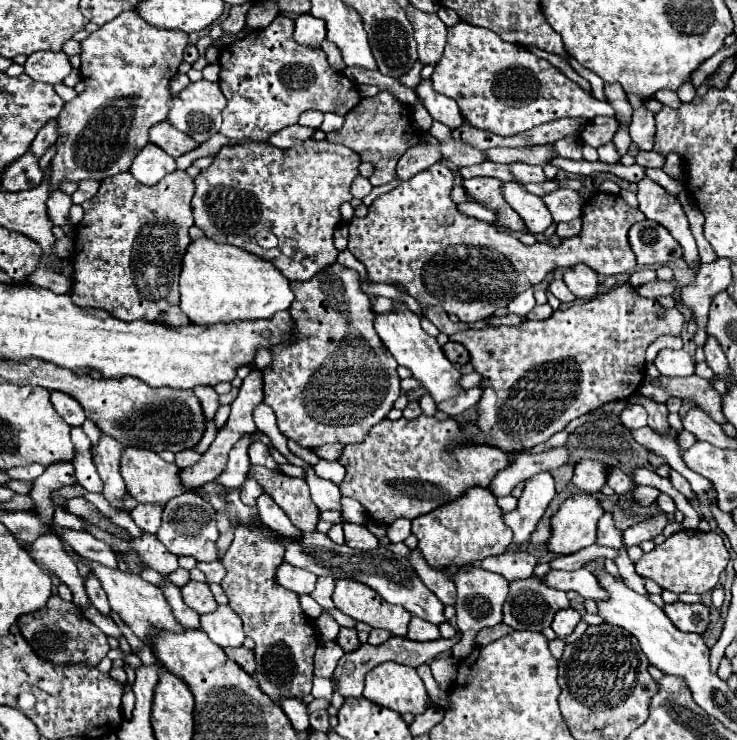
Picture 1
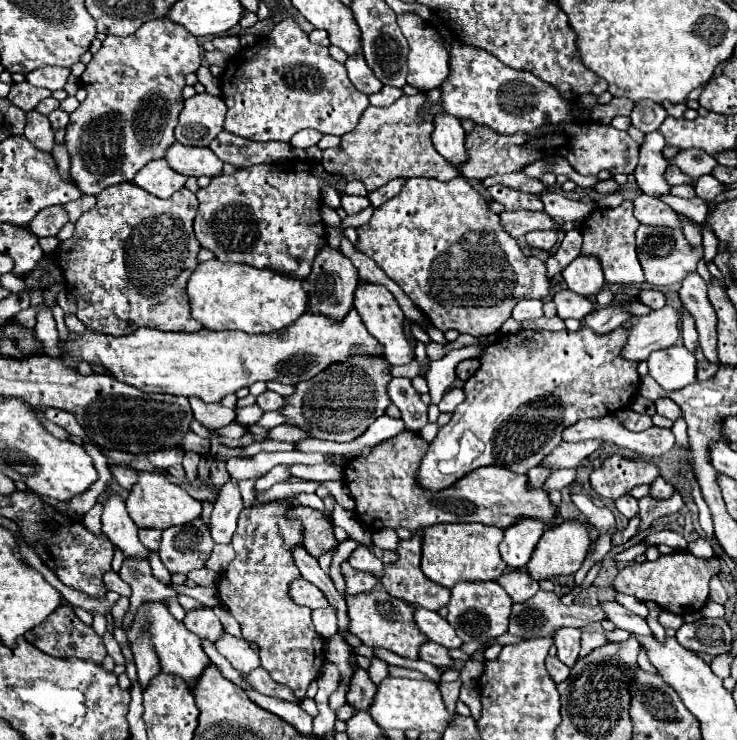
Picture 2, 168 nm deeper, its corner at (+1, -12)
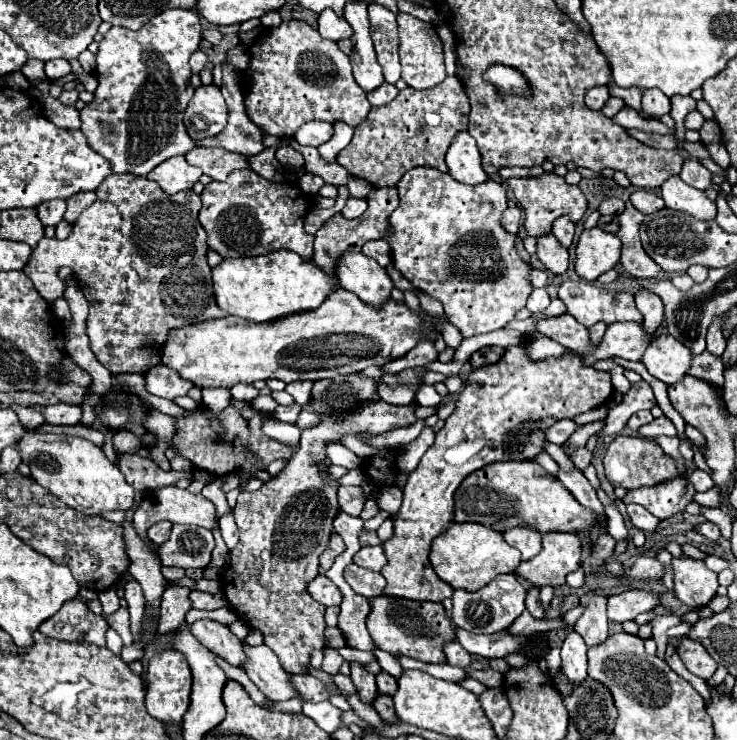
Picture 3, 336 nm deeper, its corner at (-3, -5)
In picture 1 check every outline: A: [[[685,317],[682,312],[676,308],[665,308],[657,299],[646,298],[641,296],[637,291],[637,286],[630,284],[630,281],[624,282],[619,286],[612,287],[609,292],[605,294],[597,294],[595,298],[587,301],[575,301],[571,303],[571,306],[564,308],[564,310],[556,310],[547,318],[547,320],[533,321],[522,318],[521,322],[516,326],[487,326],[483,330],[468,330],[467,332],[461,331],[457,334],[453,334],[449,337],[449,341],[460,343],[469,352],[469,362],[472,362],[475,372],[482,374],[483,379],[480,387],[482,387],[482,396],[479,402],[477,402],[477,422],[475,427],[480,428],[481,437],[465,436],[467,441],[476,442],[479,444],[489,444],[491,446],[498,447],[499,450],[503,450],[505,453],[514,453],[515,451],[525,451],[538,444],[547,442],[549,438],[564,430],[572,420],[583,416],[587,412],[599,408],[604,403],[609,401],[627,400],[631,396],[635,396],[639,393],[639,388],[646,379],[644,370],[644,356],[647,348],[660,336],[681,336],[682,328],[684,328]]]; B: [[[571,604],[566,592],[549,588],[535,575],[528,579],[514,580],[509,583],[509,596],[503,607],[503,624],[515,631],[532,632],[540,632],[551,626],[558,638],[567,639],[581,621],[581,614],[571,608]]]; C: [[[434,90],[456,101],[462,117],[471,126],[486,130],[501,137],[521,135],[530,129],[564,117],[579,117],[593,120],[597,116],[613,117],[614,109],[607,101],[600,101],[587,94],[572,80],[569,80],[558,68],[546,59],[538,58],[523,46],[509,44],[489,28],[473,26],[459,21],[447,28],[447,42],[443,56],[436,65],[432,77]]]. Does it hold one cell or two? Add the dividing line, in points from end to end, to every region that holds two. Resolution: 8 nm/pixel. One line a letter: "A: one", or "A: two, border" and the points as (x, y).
A: one
B: two, border (570, 607), (560, 609), (553, 616), (550, 622), (551, 625)
C: one

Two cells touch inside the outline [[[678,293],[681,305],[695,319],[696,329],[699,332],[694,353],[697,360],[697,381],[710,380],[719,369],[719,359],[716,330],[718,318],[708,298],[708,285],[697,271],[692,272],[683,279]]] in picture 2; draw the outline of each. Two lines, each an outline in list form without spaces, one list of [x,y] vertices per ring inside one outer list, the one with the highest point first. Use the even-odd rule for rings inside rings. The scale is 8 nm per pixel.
[[[696,272],[688,274],[678,292],[680,303],[695,319],[699,332],[698,341],[701,351],[711,363],[718,363],[717,356],[717,327],[718,318],[711,301],[708,298],[708,285],[702,276]]]
[[[699,341],[696,342],[697,345],[695,346],[695,359],[697,360],[697,367],[696,367],[696,377],[697,381],[706,381],[710,380],[712,376],[715,376],[717,369],[719,369],[719,363],[711,363],[711,361],[705,358],[703,352],[700,348]]]

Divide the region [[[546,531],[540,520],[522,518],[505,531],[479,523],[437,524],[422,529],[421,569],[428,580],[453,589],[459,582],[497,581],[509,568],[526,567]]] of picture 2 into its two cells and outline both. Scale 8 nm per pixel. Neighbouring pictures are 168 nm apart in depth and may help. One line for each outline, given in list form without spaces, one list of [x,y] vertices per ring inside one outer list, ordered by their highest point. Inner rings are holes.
[[[522,518],[513,526],[509,526],[499,543],[503,560],[513,569],[526,567],[545,531],[545,524],[531,518]]]
[[[479,523],[437,524],[422,529],[421,569],[428,580],[453,589],[459,582],[497,581],[510,567],[503,560],[499,543],[505,531]]]

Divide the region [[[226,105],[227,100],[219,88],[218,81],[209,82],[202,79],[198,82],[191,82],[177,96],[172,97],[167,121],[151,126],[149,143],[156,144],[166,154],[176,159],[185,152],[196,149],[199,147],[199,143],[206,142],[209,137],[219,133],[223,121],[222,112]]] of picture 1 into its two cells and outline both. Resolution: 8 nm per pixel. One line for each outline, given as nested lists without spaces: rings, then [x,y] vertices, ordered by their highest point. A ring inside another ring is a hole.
[[[202,79],[198,82],[191,82],[177,96],[172,97],[167,122],[170,122],[180,132],[188,134],[196,142],[203,143],[209,137],[219,133],[223,121],[222,112],[226,105],[227,100],[219,88],[218,81],[209,82]]]
[[[162,121],[149,129],[149,143],[156,144],[166,154],[174,159],[185,152],[192,151],[199,147],[199,143],[193,138],[174,128],[170,122]]]

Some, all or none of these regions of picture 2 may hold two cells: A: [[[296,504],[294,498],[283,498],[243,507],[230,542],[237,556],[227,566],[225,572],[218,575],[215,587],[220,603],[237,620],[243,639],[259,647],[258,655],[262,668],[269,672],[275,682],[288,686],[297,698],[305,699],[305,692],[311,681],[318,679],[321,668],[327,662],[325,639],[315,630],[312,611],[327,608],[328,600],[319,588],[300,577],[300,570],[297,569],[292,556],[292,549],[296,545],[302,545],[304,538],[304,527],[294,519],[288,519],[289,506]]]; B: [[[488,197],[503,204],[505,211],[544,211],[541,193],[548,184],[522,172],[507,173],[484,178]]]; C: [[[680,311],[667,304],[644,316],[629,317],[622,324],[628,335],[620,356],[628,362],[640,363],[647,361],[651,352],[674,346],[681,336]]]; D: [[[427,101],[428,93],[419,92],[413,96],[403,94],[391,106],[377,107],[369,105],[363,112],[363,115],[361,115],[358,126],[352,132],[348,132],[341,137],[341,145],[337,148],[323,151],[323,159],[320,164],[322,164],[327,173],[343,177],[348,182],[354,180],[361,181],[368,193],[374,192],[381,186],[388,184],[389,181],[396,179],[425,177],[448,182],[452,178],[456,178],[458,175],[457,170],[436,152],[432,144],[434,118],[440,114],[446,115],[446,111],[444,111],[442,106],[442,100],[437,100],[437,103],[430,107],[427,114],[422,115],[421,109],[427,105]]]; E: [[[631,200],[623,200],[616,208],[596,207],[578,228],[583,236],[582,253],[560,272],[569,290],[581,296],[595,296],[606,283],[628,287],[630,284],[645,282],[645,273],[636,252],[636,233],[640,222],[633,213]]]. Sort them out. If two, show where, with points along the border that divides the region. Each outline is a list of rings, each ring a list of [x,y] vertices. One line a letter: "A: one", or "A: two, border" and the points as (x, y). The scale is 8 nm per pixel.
A: two, border (299, 577), (289, 585), (288, 595), (296, 603), (308, 607), (311, 611)
B: two, border (488, 189), (494, 184), (501, 183), (518, 191), (537, 193), (539, 195)
C: one
D: one
E: two, border (581, 253), (593, 255), (598, 260), (606, 282)

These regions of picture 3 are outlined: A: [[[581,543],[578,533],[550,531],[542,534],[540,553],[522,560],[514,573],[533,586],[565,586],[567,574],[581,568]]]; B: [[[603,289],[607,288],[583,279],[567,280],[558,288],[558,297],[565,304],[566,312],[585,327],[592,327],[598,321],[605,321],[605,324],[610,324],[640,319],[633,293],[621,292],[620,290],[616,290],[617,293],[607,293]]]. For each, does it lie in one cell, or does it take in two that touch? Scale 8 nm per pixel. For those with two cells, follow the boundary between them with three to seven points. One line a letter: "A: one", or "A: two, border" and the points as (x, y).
A: one
B: one

